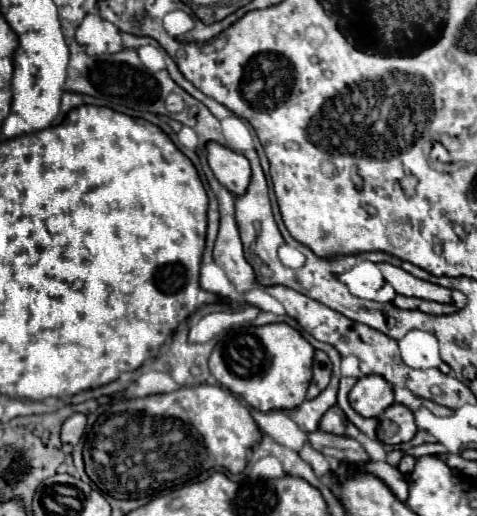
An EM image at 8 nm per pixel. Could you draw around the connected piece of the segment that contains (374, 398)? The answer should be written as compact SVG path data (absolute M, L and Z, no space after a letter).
M378 374L362 376L350 390L350 406L364 418L380 418L392 402L392 386Z

